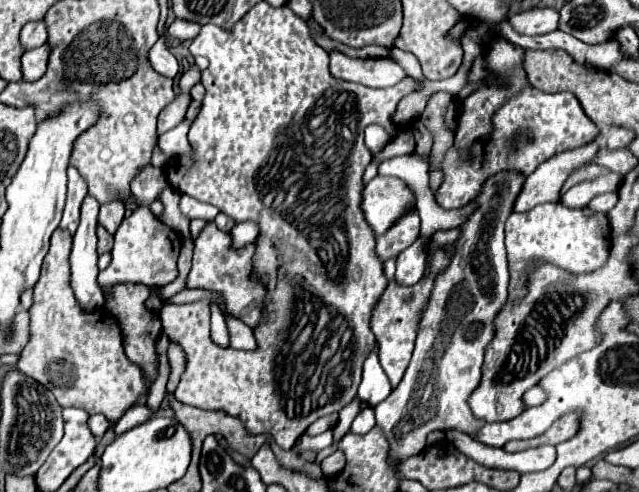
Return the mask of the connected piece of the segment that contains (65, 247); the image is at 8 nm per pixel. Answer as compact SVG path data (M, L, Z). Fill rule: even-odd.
M56 228L50 250L44 258L42 276L34 286L34 304L30 306L30 340L24 346L18 368L22 374L44 384L56 396L60 406L80 406L88 414L104 414L116 422L146 390L142 372L132 364L122 346L122 332L106 308L86 312L70 286L68 254L72 234Z

